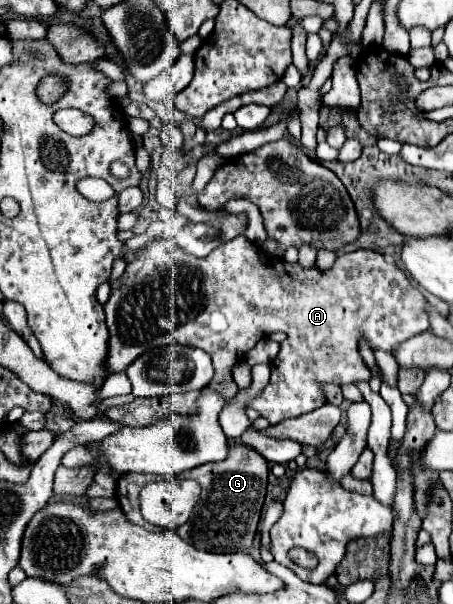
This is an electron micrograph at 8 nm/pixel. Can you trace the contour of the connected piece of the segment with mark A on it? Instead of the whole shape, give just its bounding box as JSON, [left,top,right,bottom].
[104,237,430,425]

